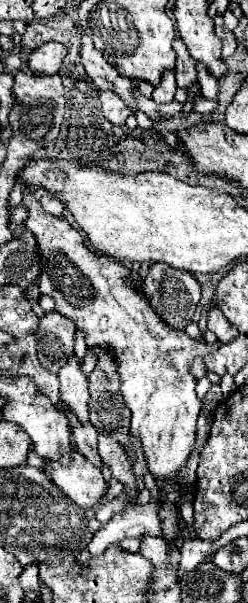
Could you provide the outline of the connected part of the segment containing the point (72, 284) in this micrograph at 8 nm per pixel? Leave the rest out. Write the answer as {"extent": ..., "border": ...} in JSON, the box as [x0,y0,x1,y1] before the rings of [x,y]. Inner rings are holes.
{"extent":[23,188,221,546],"border":[[[23,188],[23,206],[29,208],[29,218],[25,222],[25,228],[37,236],[37,244],[41,252],[41,264],[43,264],[43,272],[39,278],[41,294],[51,296],[55,300],[55,310],[71,318],[81,330],[85,330],[87,346],[107,348],[111,352],[111,358],[117,364],[117,374],[121,378],[121,392],[125,396],[125,404],[131,408],[131,414],[133,414],[131,434],[141,440],[149,474],[155,478],[159,488],[159,502],[163,504],[163,508],[159,510],[159,518],[163,524],[163,538],[167,540],[169,546],[175,546],[173,542],[179,536],[179,520],[181,520],[177,512],[177,502],[181,498],[179,494],[181,484],[179,484],[177,472],[187,464],[187,458],[193,450],[197,418],[201,412],[201,400],[195,394],[197,380],[189,370],[189,362],[195,356],[207,356],[215,352],[221,344],[215,342],[211,346],[211,344],[189,338],[185,332],[177,332],[175,328],[169,328],[147,304],[147,298],[143,296],[143,292],[127,284],[127,276],[131,276],[131,272],[119,260],[113,260],[89,250],[83,244],[79,230],[75,230],[63,218],[47,214],[43,206],[33,200],[33,194],[29,192],[29,188]]]}

